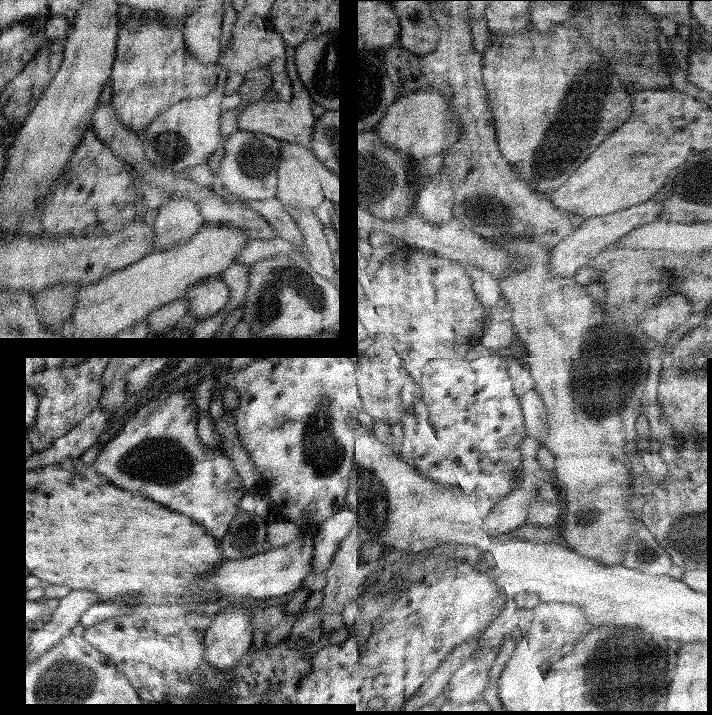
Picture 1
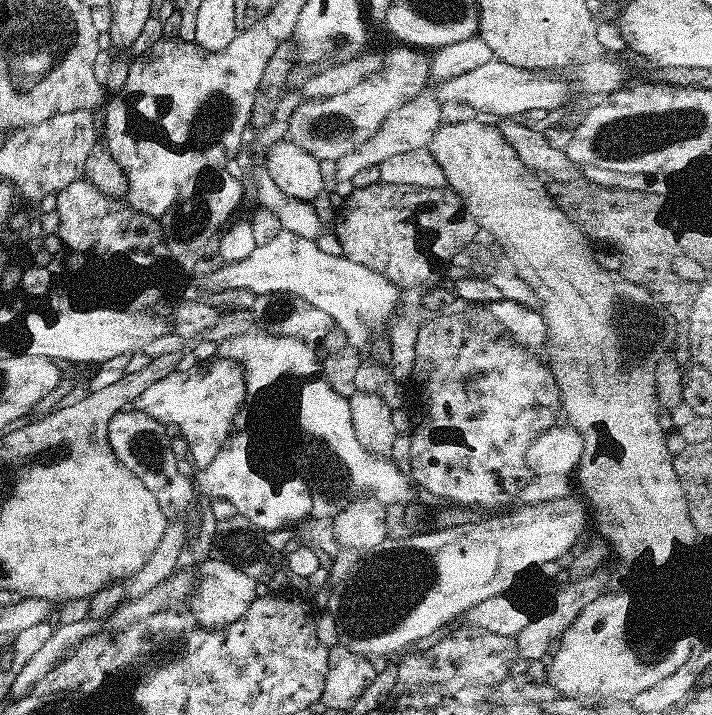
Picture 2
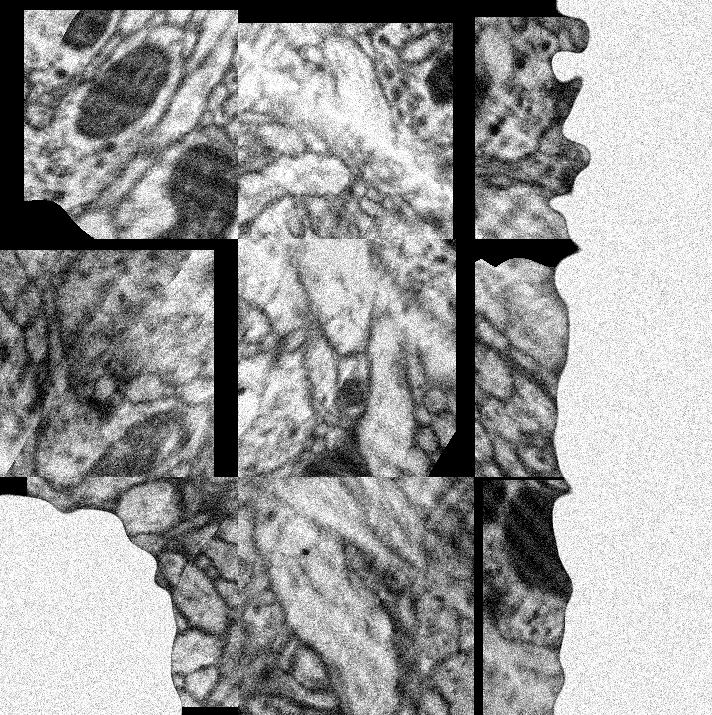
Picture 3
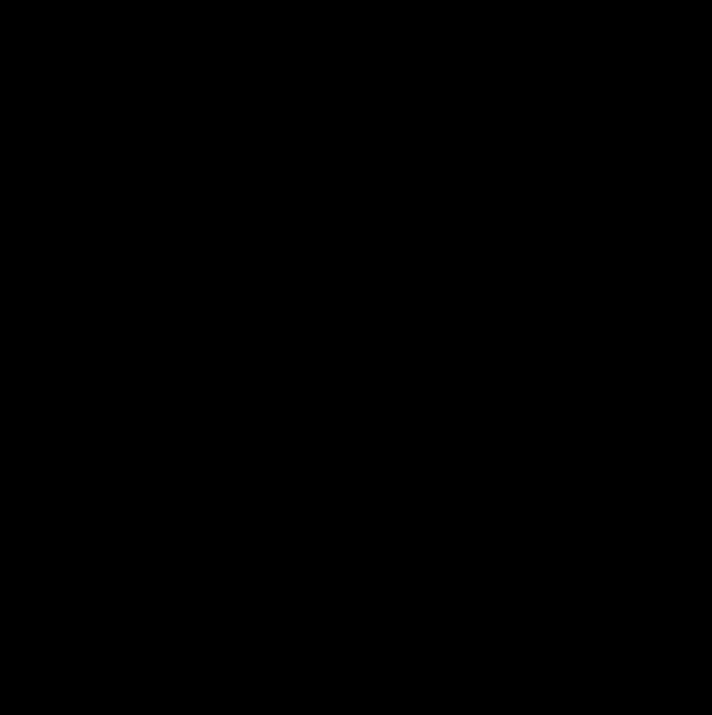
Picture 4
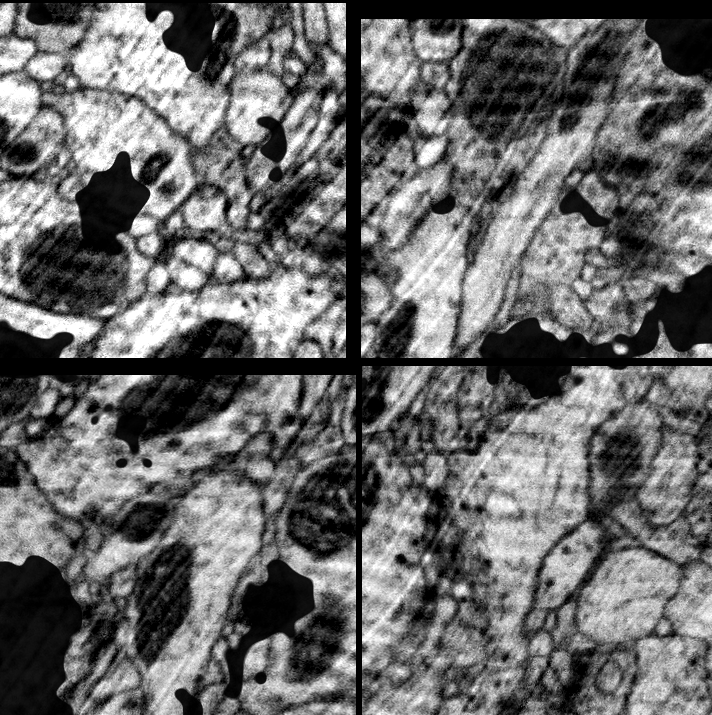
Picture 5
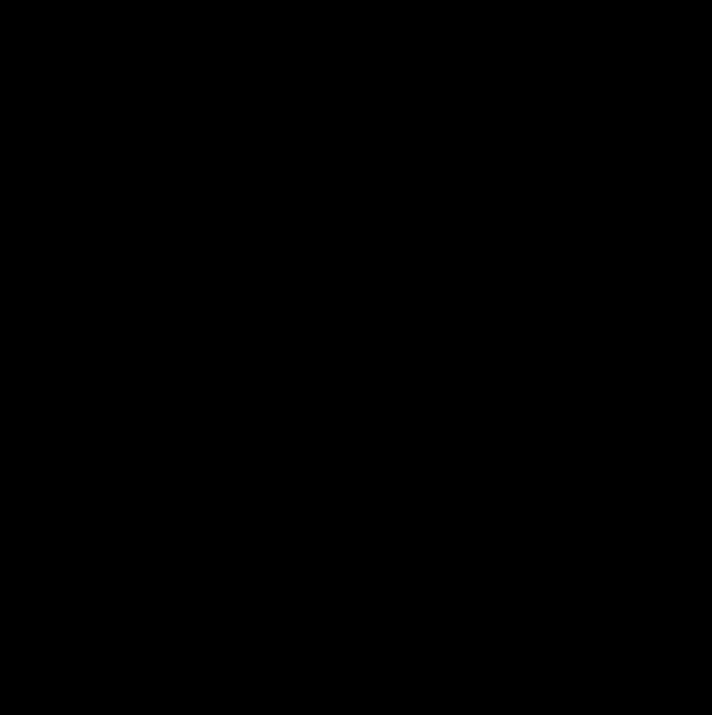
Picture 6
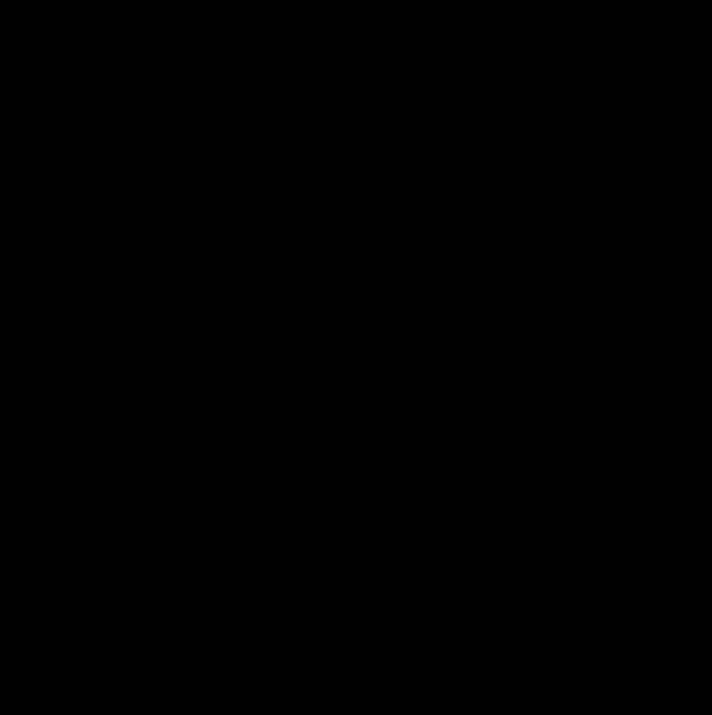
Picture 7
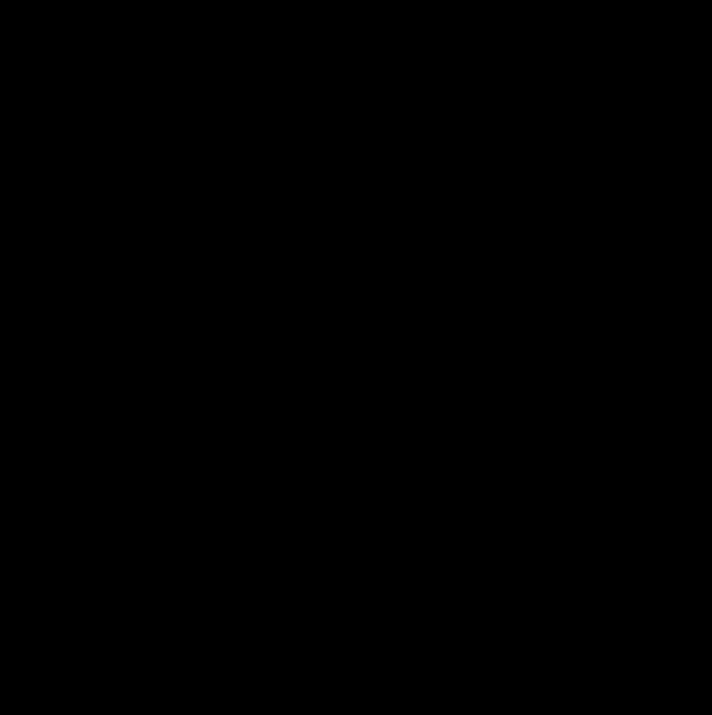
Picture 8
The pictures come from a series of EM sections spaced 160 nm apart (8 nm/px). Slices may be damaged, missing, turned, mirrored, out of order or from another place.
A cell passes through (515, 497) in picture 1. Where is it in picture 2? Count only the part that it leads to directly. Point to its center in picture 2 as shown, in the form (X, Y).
(554, 452)

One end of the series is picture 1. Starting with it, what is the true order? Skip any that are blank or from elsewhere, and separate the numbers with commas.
1, 2, 3, 5

